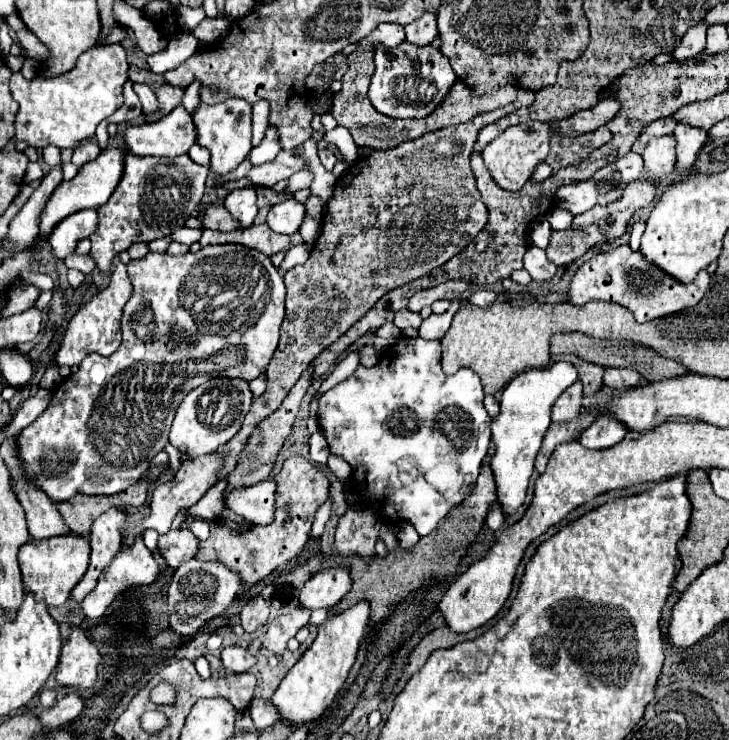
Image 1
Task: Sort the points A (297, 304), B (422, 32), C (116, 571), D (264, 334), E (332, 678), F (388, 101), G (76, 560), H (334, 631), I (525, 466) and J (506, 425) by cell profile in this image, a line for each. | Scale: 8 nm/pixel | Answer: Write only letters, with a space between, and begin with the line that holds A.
A
B
C
D
E H
F
G
I J

